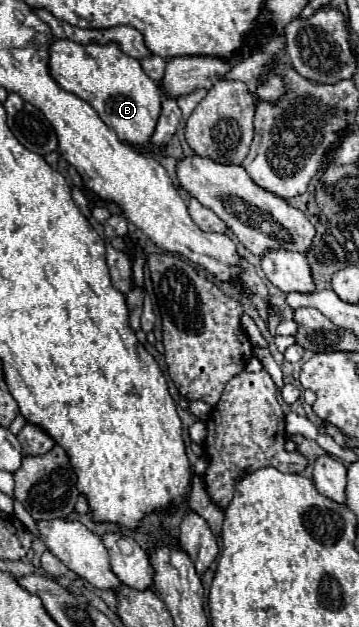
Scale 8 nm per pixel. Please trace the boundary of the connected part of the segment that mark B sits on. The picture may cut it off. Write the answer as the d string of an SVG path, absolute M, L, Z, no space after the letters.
M54 39L48 55L48 71L52 79L80 99L88 101L100 119L118 133L118 139L130 145L142 145L156 129L162 93L158 85L142 71L138 59L120 51L118 43L74 43L70 39Z

